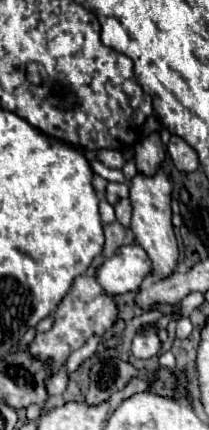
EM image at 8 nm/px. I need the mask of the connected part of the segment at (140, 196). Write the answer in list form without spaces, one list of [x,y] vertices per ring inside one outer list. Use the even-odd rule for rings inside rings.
[[[158,171],[154,177],[144,177],[144,175],[136,175],[132,179],[132,187],[130,187],[130,199],[132,199],[132,223],[130,229],[136,237],[136,243],[148,253],[150,261],[152,261],[152,273],[158,275],[160,279],[166,279],[168,275],[172,275],[172,271],[178,265],[178,241],[174,235],[174,227],[170,221],[170,191],[172,191],[172,183],[170,179],[164,175],[164,171]]]

